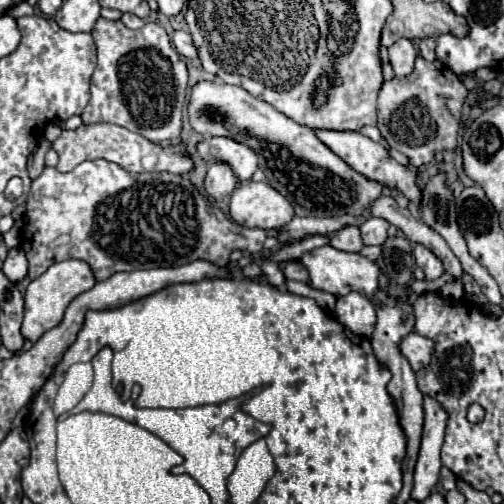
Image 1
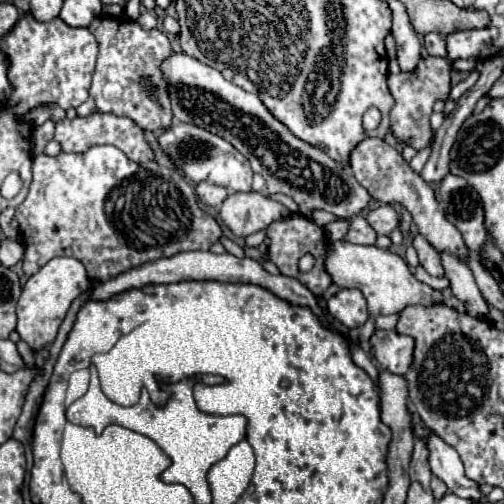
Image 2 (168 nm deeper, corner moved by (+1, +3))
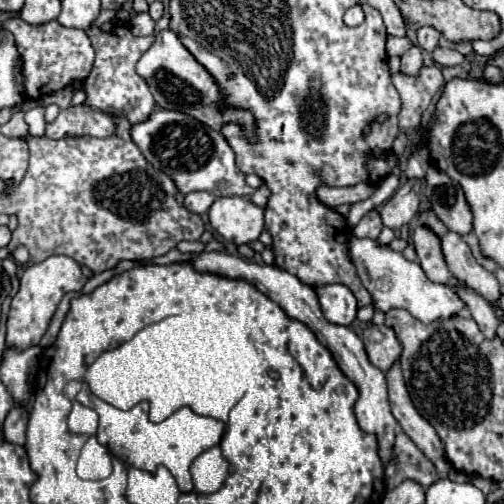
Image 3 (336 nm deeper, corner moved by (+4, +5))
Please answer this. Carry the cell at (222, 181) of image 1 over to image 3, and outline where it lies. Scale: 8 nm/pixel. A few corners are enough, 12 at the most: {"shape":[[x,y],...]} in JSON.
{"shape":[[206,191],[188,193],[184,207],[202,215],[214,203],[214,195]]}

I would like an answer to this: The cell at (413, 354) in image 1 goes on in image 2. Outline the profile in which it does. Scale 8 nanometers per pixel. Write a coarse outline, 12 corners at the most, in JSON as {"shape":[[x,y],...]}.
{"shape":[[377,329],[371,353],[381,369],[403,375],[415,341]]}

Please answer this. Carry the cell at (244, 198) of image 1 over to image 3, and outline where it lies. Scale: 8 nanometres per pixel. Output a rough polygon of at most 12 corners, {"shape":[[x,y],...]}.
{"shape":[[220,197],[210,225],[236,245],[256,241],[264,209],[246,197]]}

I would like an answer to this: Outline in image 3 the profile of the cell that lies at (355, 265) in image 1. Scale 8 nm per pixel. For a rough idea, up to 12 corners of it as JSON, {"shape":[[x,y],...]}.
{"shape":[[368,239],[348,251],[374,307],[418,321],[452,317],[466,303],[432,283],[418,261]]}

